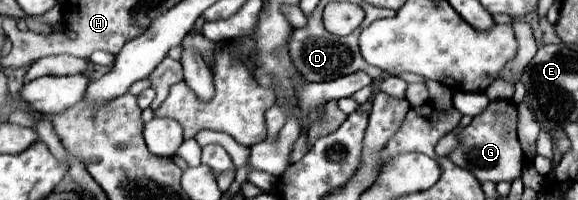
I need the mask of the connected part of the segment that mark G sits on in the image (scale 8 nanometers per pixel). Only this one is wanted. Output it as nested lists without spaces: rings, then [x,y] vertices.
[[[512,101],[490,103],[482,115],[474,117],[472,123],[460,131],[460,145],[450,155],[450,159],[462,169],[468,169],[478,181],[492,181],[492,183],[516,181],[522,175],[524,167],[524,151],[518,143],[516,125],[518,125],[518,107]]]

